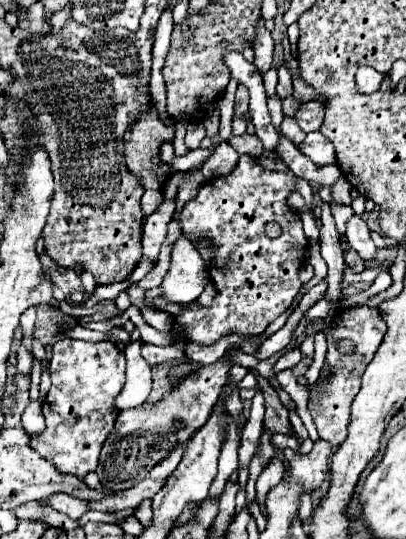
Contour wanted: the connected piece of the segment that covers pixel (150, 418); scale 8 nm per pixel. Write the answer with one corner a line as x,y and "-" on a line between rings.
231,350
227,360
217,360
215,364
201,366
197,374
183,378
177,388
167,392
159,402
155,404
143,404
139,408
131,408
119,414
115,430
109,434
101,448
99,456
99,466
97,466
97,476
101,484
107,490
127,490
141,480
147,478
151,468
165,460
169,456
169,448
173,444
187,444
193,438
193,432
197,428
205,426
205,420
209,418
209,412
213,412
213,406
217,404
221,390
227,382
227,370
233,364
241,364
245,368
256,369
262,377
268,379
273,366
284,353
278,352
266,360
257,360
255,356
247,356
241,350

